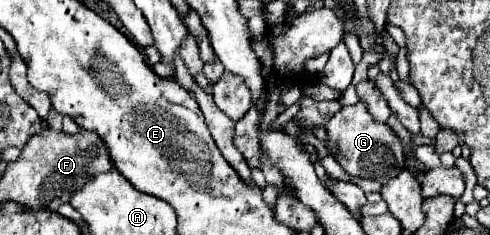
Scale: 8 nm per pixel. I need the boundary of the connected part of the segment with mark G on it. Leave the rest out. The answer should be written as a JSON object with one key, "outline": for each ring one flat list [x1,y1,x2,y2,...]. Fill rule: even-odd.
{"outline":[[356,103,348,109,340,109,338,115,334,115,326,123,326,149,328,155,334,157,342,169,350,177,362,177,362,179,374,179,380,183,386,183,394,179,404,169,404,151,398,135,390,127,382,127,370,119,370,113,362,103]]}

